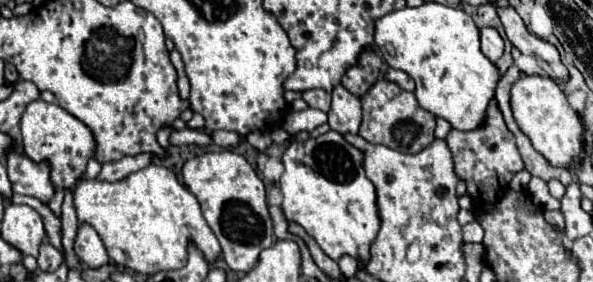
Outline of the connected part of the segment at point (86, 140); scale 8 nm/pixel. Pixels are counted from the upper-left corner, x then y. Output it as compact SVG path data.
M43 99L27 105L21 119L21 133L21 145L27 157L31 157L33 161L51 161L51 181L57 185L57 189L73 187L73 183L85 173L87 159L95 153L95 139L87 125L75 119L63 107L55 103L45 103Z

